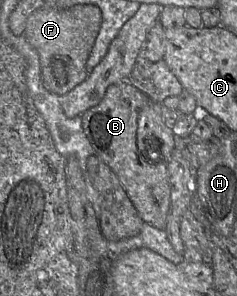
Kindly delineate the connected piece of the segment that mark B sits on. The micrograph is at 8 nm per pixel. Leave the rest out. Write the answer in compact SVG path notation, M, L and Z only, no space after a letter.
M121 81L110 85L101 102L81 115L81 121L94 155L101 158L117 176L140 218L160 230L166 230L171 208L167 162L161 160L161 154L160 161L148 162L137 147L138 117L148 103L154 103L154 109L160 112L165 124L171 128L183 116L178 109L171 110L162 103L152 102L128 81Z

